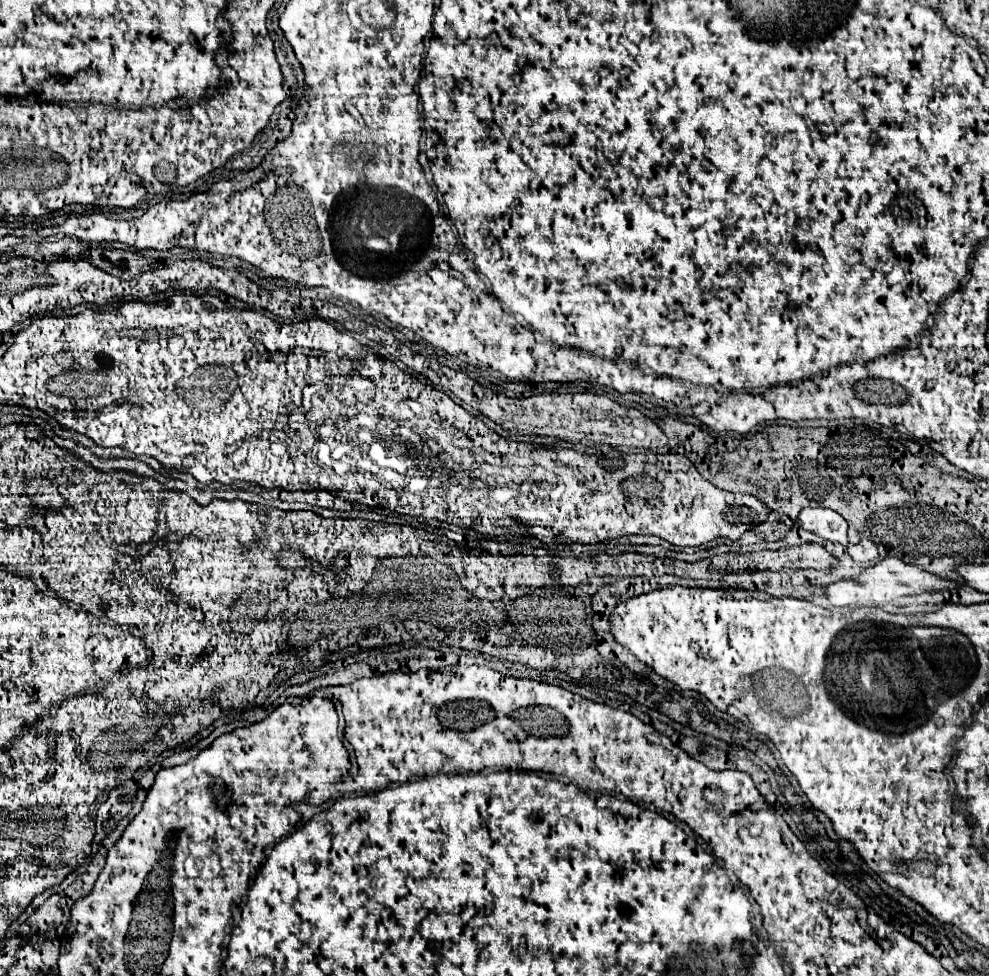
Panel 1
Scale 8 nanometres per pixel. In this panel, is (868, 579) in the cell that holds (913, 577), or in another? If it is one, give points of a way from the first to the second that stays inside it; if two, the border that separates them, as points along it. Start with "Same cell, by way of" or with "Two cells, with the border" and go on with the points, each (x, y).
Same cell, by way of (890, 578)

